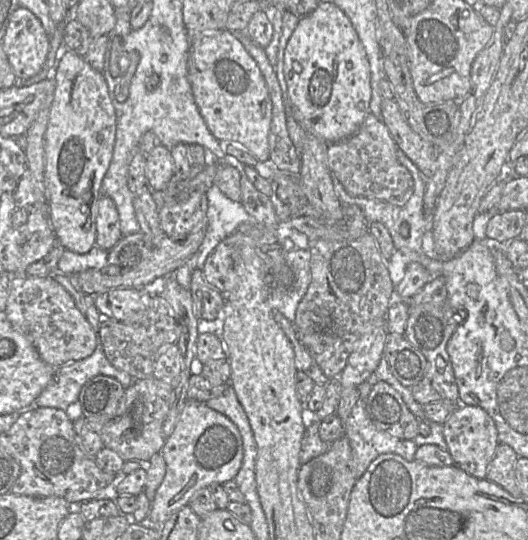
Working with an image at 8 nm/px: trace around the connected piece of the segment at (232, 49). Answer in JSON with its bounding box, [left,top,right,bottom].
[188,29,272,162]

